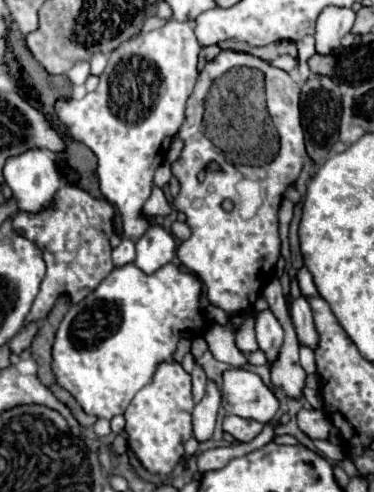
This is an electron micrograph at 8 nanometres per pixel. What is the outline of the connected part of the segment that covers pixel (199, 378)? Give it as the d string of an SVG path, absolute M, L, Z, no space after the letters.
M196 365L194 371L192 371L192 395L194 395L194 403L198 403L198 401L204 397L206 383L208 383L208 379L206 379L202 367Z

